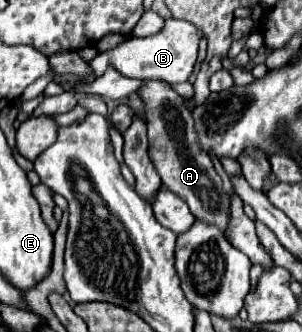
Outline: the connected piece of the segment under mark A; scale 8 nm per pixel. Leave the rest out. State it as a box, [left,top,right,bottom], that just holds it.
[136,79,230,233]

